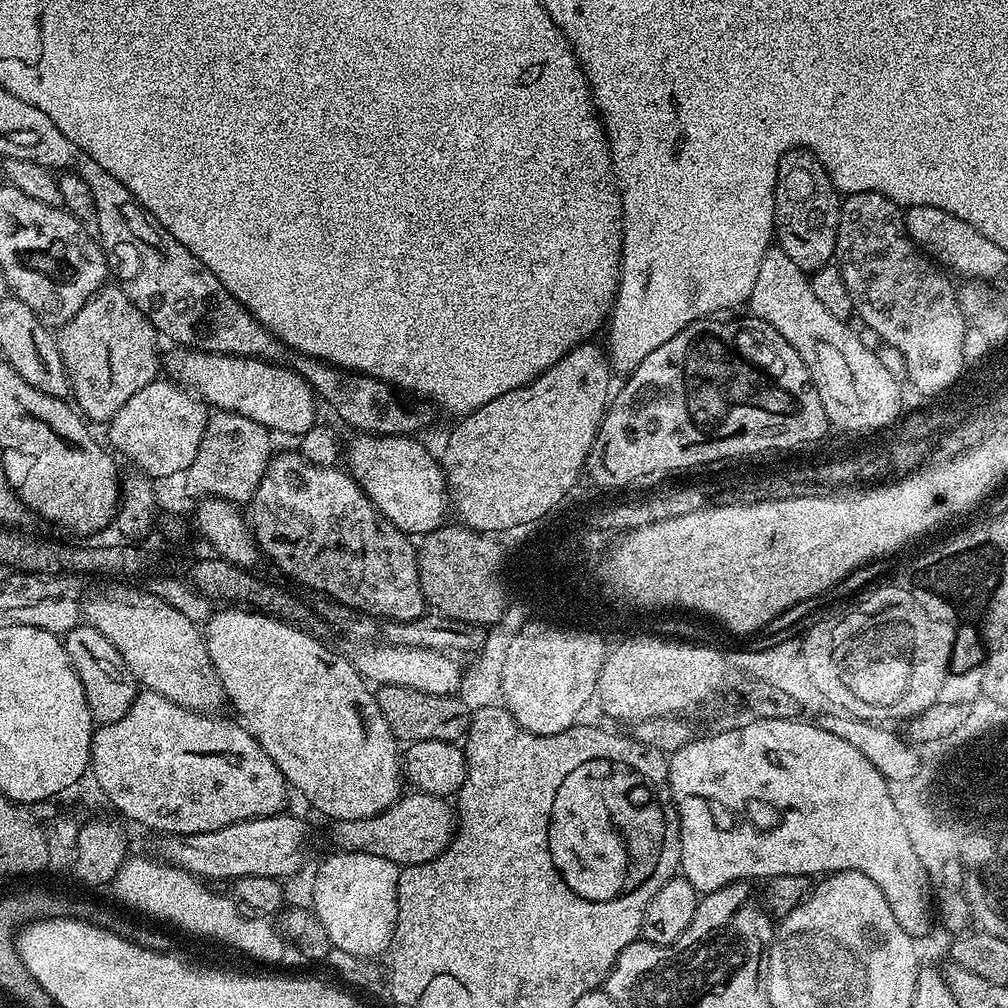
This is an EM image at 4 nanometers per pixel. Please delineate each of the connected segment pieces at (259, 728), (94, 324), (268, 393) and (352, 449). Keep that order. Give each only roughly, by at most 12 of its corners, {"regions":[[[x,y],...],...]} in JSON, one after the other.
{"regions":[[[203,625],[227,703],[329,821],[402,795],[367,680],[311,631]],[[118,286],[55,337],[71,399],[111,420],[161,375],[161,337]],[[184,350],[171,375],[213,409],[303,437],[317,397],[293,368]],[[360,434],[347,471],[398,530],[445,523],[444,470],[412,436]]]}

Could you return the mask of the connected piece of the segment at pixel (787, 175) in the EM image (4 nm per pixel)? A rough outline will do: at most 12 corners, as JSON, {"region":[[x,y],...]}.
{"region":[[807,148],[776,171],[774,240],[803,272],[833,263],[841,193]]}

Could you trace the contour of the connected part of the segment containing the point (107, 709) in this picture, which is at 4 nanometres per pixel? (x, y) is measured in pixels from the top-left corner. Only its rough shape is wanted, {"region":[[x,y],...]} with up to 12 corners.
{"region":[[87,622],[63,633],[93,721],[126,718],[138,681]]}

